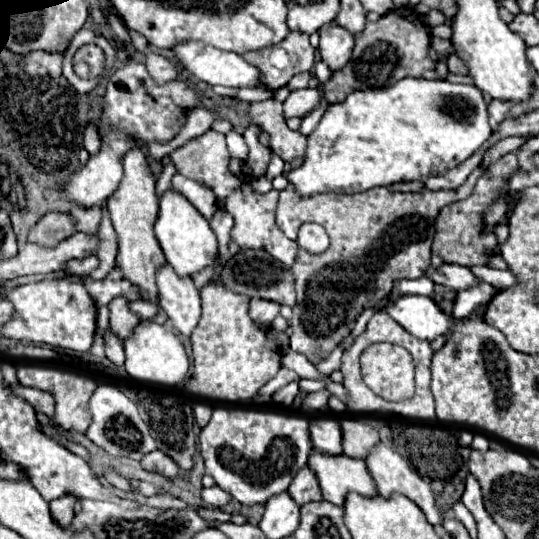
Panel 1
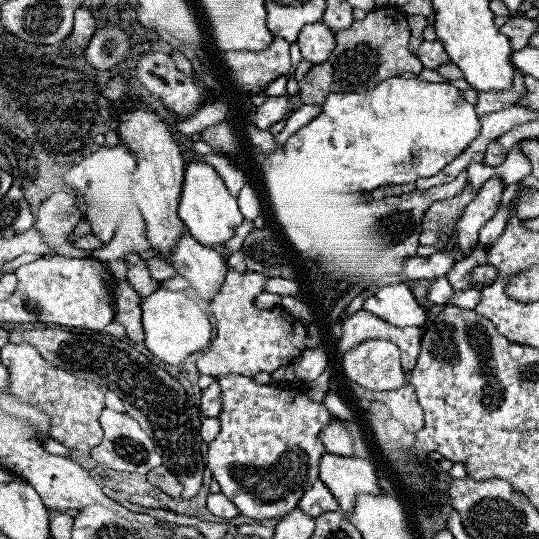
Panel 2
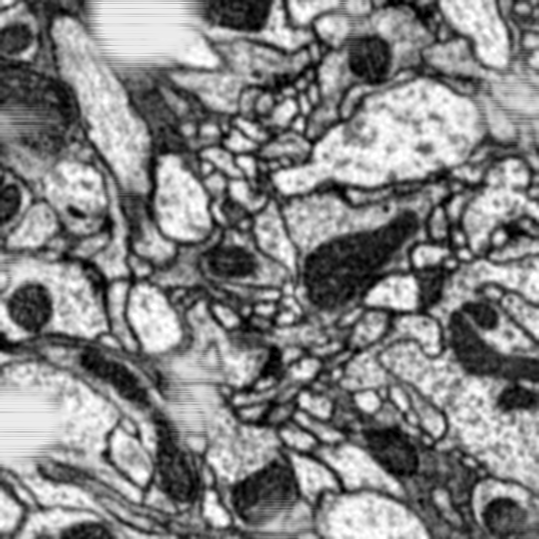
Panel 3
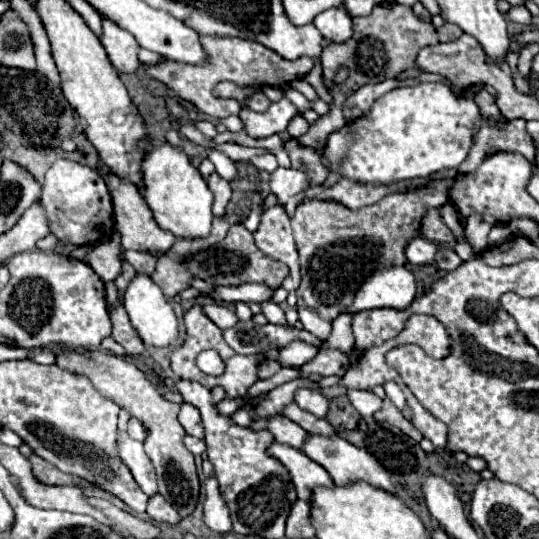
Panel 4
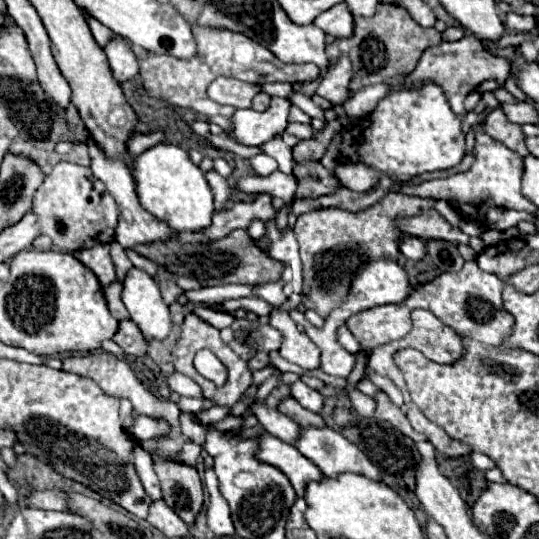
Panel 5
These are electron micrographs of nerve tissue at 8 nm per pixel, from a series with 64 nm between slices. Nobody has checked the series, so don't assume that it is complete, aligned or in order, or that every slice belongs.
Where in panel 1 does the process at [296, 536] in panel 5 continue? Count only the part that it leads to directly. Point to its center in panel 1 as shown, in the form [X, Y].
[304, 490]

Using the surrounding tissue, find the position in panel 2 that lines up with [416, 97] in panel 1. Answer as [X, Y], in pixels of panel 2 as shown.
[403, 96]

